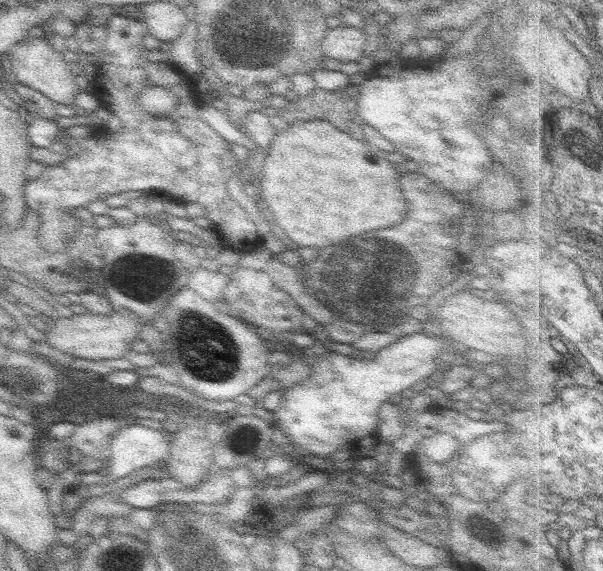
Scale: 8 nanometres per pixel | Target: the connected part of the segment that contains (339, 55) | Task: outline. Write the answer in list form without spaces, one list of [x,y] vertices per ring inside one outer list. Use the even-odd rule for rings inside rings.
[[[340,24],[329,29],[322,39],[322,50],[328,58],[335,58],[340,63],[363,61],[364,46],[370,41],[363,28]]]

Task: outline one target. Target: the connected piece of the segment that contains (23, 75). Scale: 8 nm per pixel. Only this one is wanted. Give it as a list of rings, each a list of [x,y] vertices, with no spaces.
[[[50,34],[39,38],[27,37],[16,43],[7,56],[12,67],[10,69],[10,79],[33,88],[37,95],[42,94],[58,104],[74,105],[74,100],[80,92],[75,81],[75,68],[67,62],[62,52],[54,50],[50,44]]]

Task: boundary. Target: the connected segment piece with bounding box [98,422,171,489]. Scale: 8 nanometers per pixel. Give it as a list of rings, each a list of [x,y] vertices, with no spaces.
[[[139,422],[127,423],[111,440],[111,458],[104,478],[98,484],[108,489],[119,478],[171,459],[171,444],[160,430],[145,428]]]

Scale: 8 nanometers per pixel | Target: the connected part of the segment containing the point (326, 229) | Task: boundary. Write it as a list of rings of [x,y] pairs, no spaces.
[[[326,120],[296,121],[288,130],[276,133],[262,172],[264,202],[276,222],[288,234],[289,244],[298,250],[316,248],[318,251],[337,245],[344,238],[360,232],[396,226],[406,216],[406,200],[400,190],[400,174],[392,162],[374,156],[370,148]]]

